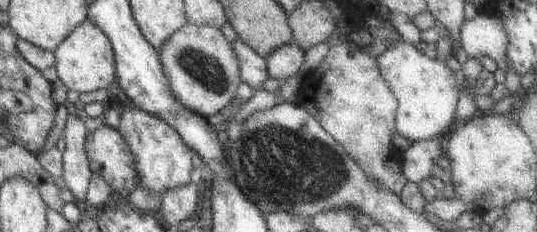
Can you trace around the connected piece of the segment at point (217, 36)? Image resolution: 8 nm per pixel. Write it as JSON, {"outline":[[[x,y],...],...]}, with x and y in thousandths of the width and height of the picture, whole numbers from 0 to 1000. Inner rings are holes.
{"outline":[[[346,99],[292,220],[318,405],[346,470],[387,509],[412,478],[439,414],[445,297],[426,181],[408,125]]]}

